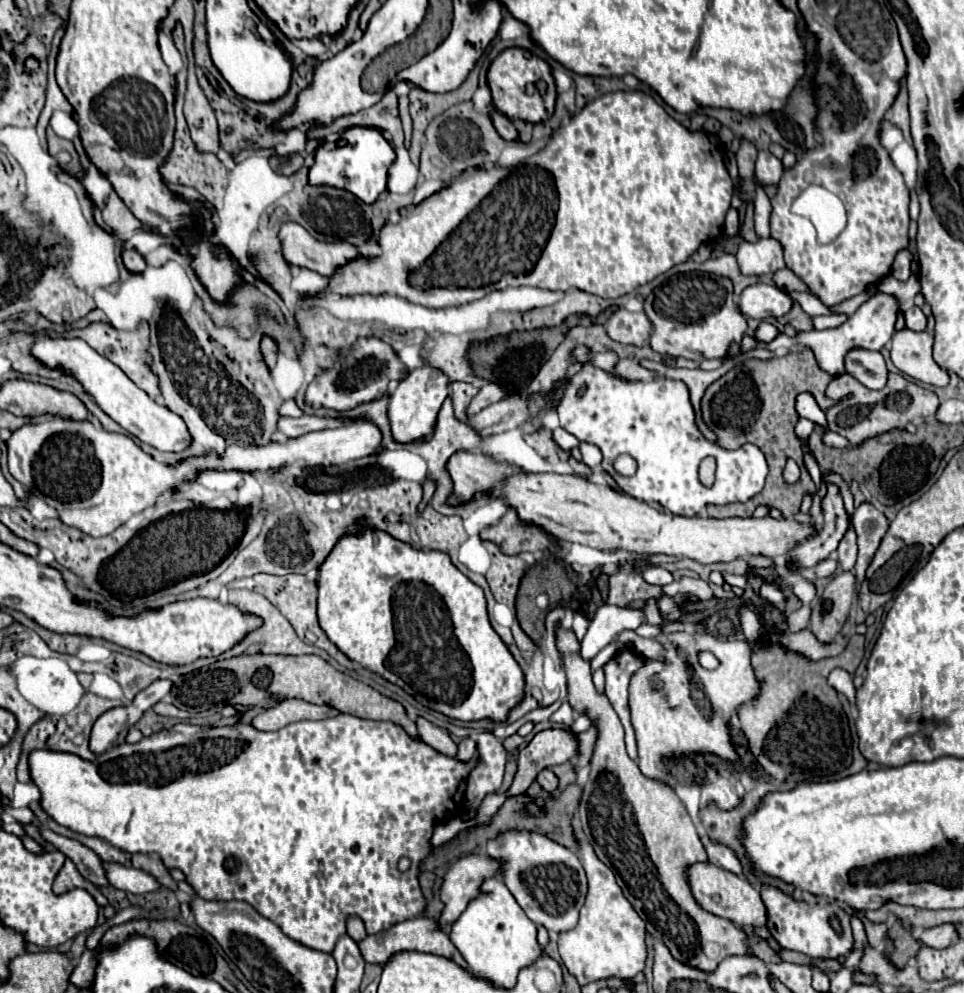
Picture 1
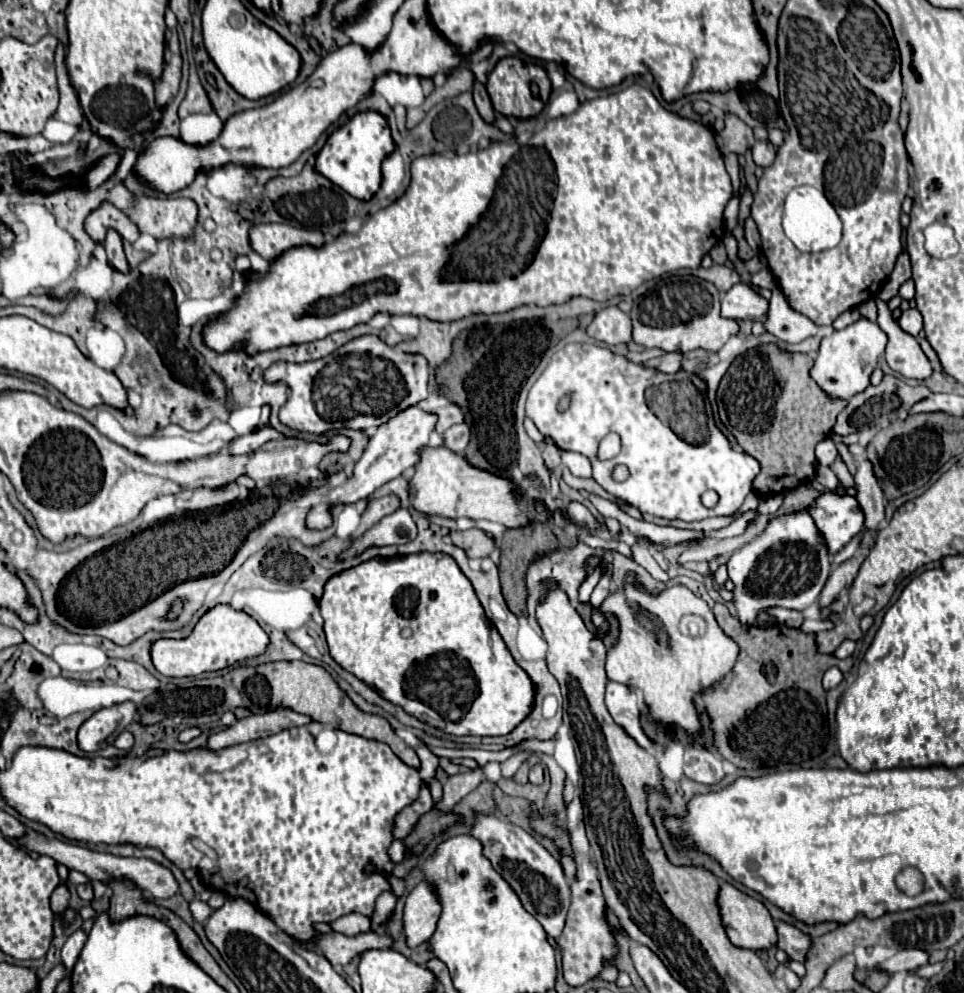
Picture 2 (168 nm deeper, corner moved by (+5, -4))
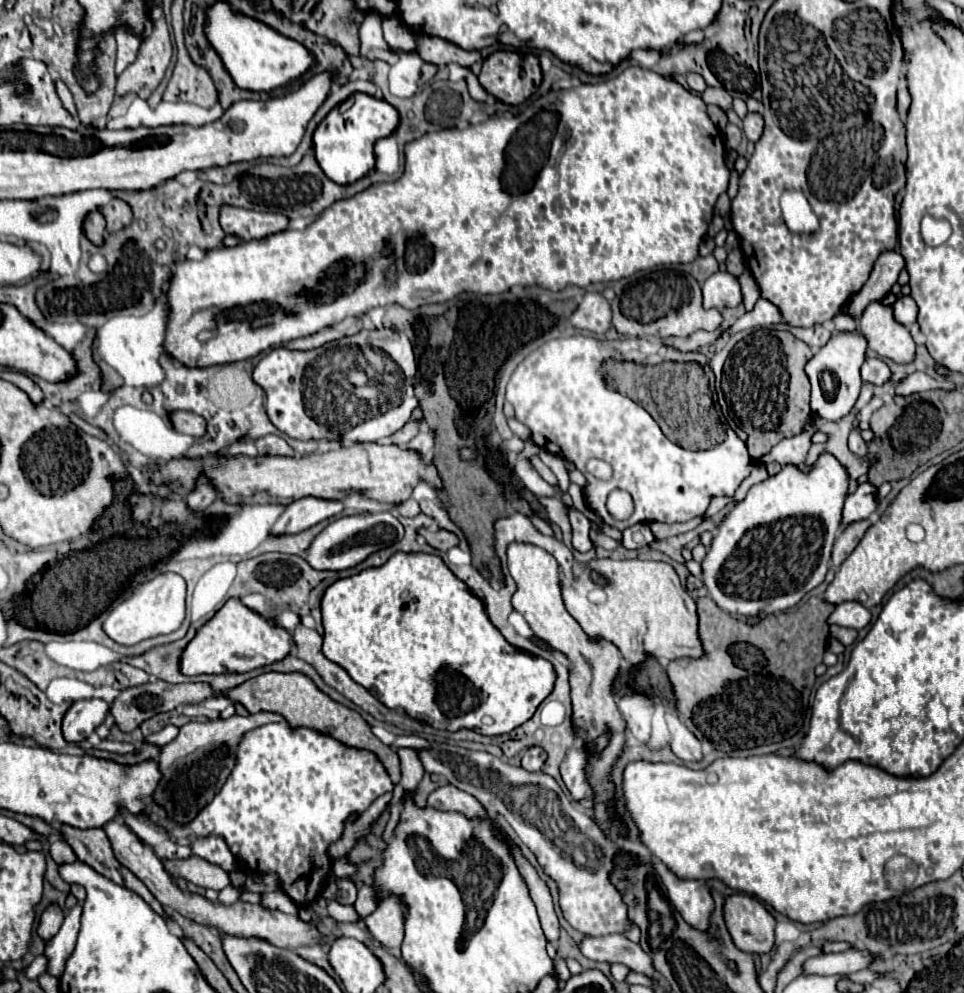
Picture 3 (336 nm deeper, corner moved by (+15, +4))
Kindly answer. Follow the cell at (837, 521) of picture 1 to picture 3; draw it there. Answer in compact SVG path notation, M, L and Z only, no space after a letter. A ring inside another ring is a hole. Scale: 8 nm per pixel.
M871 482L859 484L857 492L849 494L843 508L843 522L851 524L863 518L869 518L877 508L877 488Z

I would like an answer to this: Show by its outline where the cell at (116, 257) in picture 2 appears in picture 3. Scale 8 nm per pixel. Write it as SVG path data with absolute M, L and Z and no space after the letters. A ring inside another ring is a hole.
M89 212L83 220L83 232L93 244L103 242L103 232L105 232L105 218L101 212Z

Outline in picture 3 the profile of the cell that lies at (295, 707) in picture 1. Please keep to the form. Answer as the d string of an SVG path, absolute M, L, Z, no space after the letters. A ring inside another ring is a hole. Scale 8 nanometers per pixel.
M259 712L249 716L231 716L229 720L207 720L207 722L189 722L179 730L179 736L161 746L159 752L159 772L161 780L153 792L153 800L165 808L167 816L181 826L191 824L197 814L215 798L215 794L223 788L229 774L235 768L235 754L241 738L263 724L281 722L279 714Z

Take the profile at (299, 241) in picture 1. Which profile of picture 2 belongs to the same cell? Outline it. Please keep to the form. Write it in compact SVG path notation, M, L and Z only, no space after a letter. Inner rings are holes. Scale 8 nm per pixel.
M259 224L251 228L251 246L265 260L273 262L295 246L321 248L325 238L317 230L303 230L289 224Z

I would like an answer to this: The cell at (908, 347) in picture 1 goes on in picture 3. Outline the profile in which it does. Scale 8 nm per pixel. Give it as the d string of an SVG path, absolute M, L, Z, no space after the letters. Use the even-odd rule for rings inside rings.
M869 304L857 324L867 346L881 358L907 364L915 358L915 342L909 330L893 318L893 308L885 304Z

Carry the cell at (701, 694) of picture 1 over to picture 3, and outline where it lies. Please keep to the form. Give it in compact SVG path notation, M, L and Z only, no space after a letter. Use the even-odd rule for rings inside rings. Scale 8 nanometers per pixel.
M593 558L583 564L571 586L561 582L561 594L567 612L585 628L585 632L593 634L593 638L613 642L633 666L641 664L647 654L669 660L701 656L695 600L681 586L675 570L665 562Z

